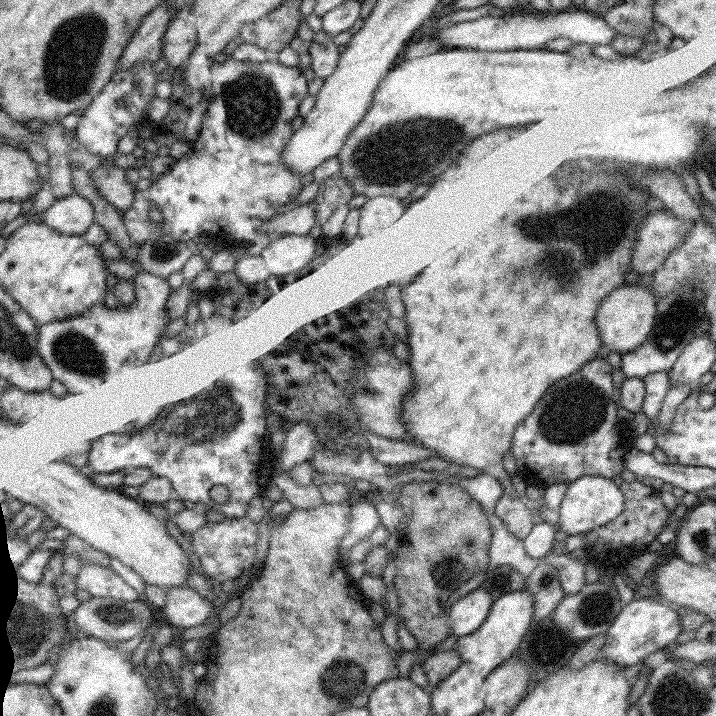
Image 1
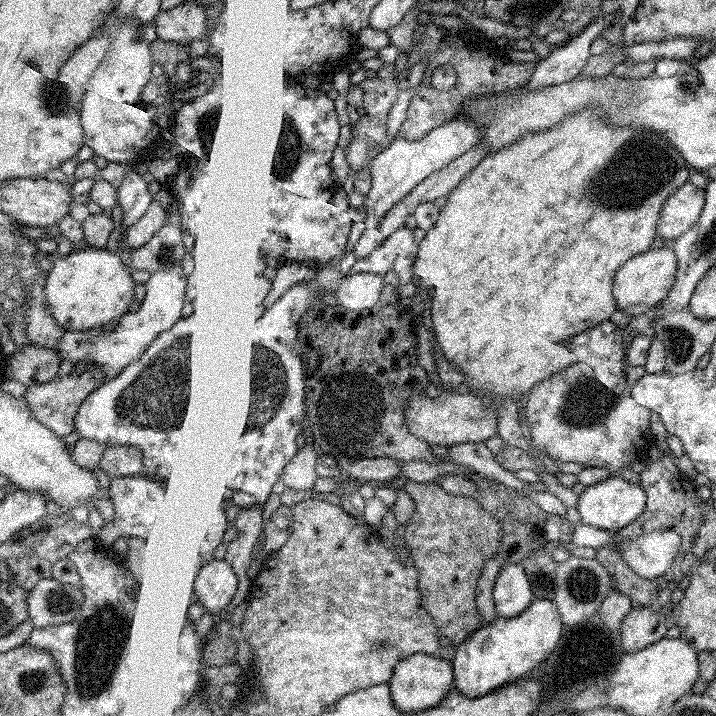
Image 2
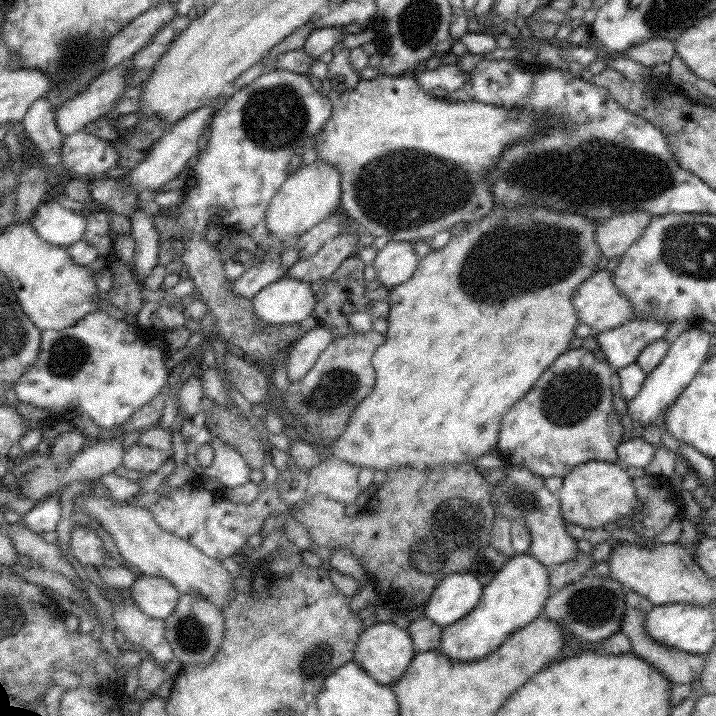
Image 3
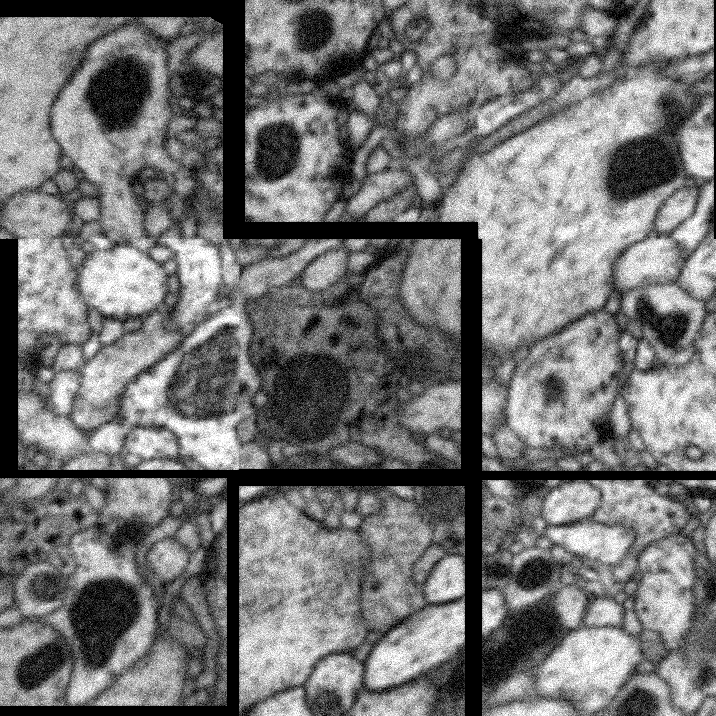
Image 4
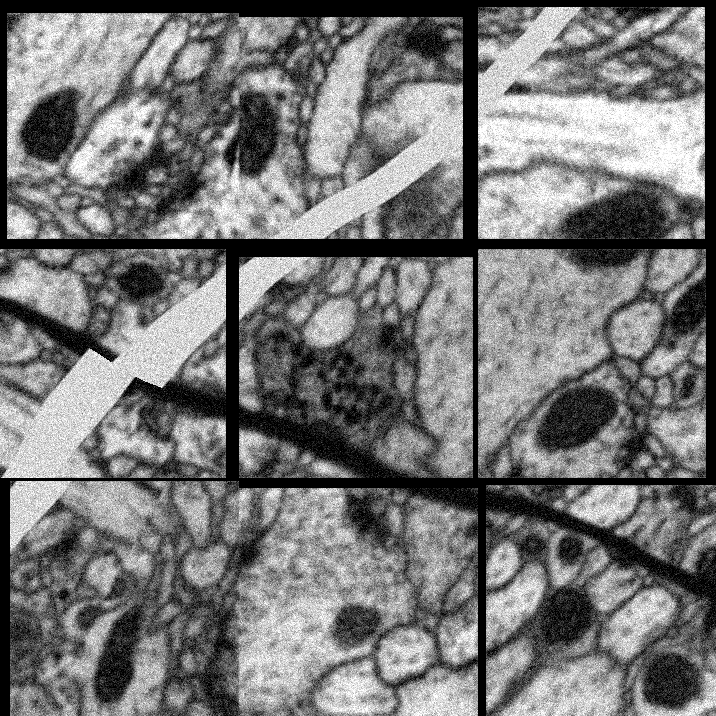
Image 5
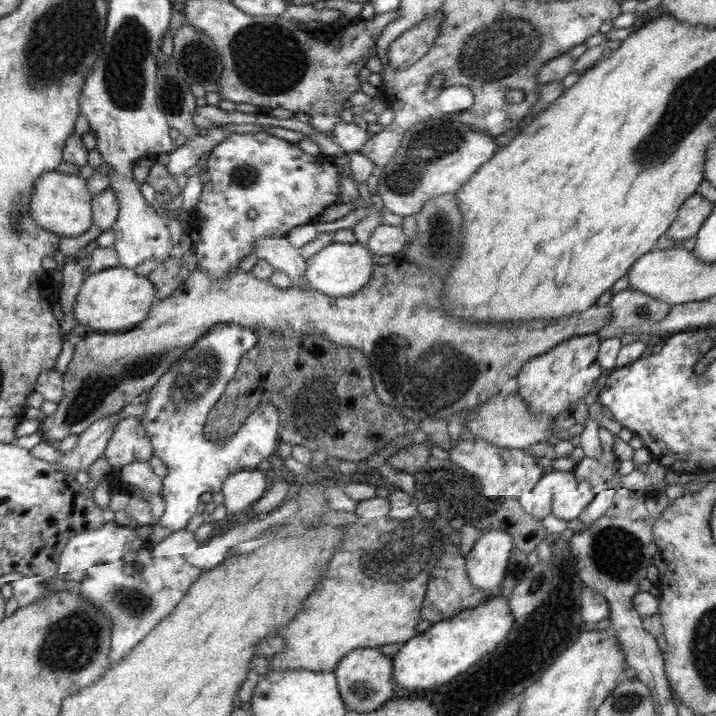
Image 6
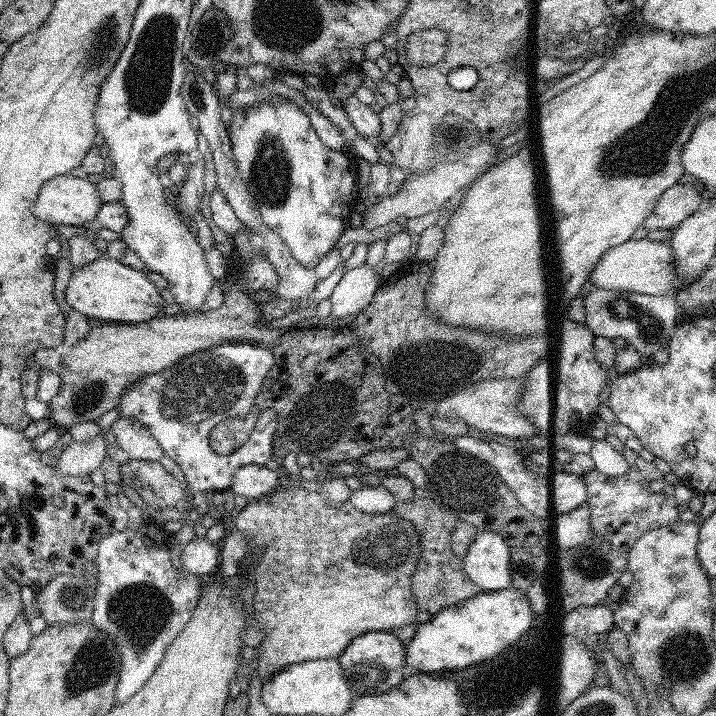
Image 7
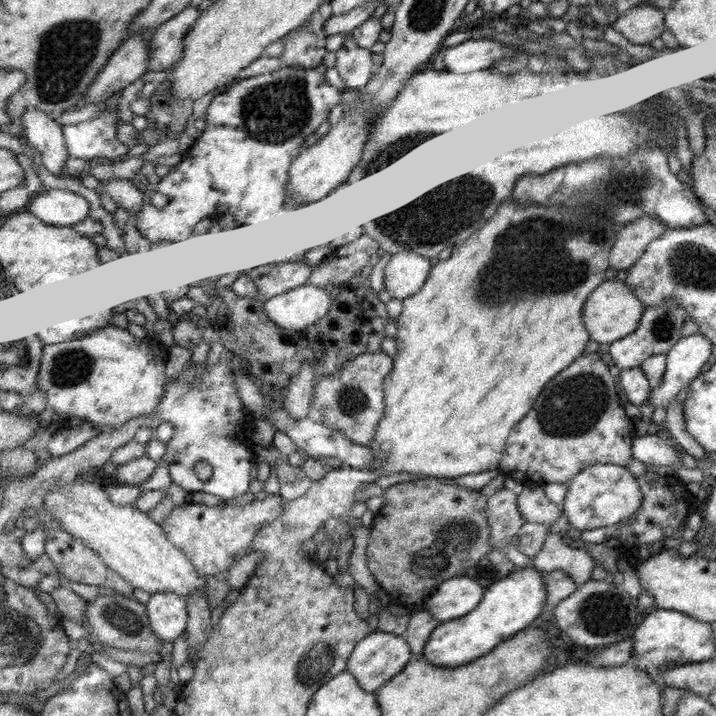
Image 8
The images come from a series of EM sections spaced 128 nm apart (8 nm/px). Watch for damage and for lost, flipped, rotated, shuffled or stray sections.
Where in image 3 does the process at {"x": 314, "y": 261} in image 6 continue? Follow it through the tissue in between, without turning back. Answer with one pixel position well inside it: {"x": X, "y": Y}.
{"x": 289, "y": 301}

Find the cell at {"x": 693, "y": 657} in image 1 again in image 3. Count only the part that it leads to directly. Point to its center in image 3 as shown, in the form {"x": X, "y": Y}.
{"x": 680, "y": 667}

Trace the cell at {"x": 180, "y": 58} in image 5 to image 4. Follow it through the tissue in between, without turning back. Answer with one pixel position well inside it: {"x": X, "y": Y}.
{"x": 319, "y": 38}

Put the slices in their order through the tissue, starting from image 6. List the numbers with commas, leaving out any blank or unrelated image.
6, 7, 4, 2, 5, 1, 8, 3

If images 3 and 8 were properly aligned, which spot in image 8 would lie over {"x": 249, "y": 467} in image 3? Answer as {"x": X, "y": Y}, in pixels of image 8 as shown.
{"x": 251, "y": 477}

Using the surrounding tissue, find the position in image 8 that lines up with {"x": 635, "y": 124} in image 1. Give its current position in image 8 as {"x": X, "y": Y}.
{"x": 633, "y": 130}

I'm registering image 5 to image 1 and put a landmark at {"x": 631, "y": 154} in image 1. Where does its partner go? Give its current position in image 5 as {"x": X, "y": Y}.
{"x": 632, "y": 175}

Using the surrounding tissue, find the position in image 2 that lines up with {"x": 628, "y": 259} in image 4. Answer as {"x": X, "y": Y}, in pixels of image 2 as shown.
{"x": 638, "y": 270}

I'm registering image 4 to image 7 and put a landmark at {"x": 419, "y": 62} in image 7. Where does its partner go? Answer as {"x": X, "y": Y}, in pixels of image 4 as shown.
{"x": 417, "y": 35}

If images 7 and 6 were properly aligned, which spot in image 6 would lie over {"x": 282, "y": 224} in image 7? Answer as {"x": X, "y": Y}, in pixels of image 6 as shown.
{"x": 248, "y": 203}

